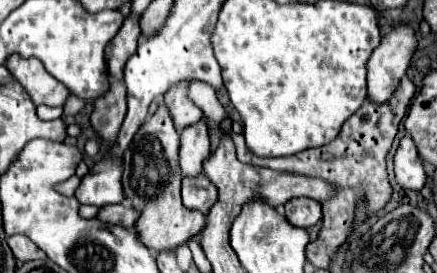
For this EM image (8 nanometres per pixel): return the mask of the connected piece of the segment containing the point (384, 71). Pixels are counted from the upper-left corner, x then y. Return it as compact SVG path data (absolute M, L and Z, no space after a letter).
M398 25L374 49L368 61L368 99L384 103L392 97L398 81L412 63L418 39L412 27Z

